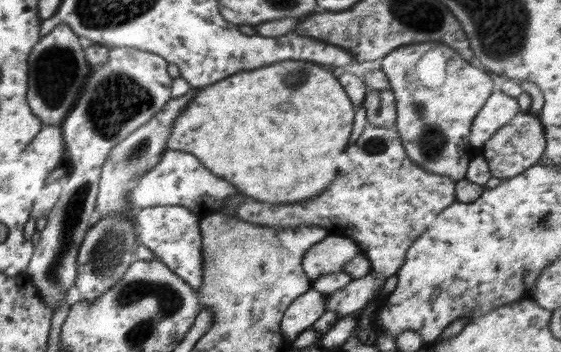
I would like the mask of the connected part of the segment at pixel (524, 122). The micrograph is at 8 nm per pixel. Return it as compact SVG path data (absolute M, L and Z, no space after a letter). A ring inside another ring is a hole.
M519 112L508 124L499 128L479 152L485 157L492 177L505 182L526 172L539 162L544 154L545 146L545 132L537 115Z

